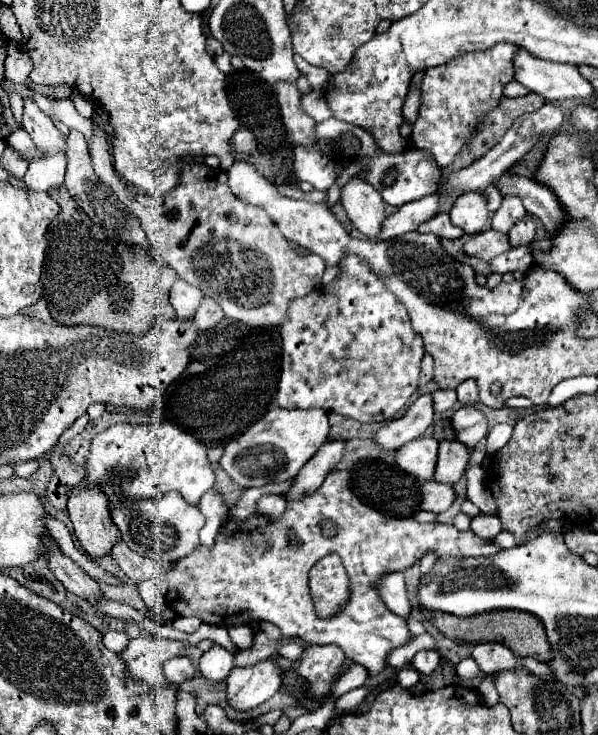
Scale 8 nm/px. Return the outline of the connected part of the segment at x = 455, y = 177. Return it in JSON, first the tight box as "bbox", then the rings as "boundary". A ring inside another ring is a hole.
{"bbox":[438,102,564,212],"boundary":[[[546,102],[540,110],[536,112],[530,112],[530,114],[522,114],[522,118],[516,118],[512,128],[504,134],[504,138],[480,160],[476,160],[474,164],[470,164],[468,168],[460,170],[458,174],[450,174],[448,178],[442,176],[440,178],[440,186],[438,186],[438,192],[452,192],[452,190],[472,190],[472,192],[480,192],[486,196],[486,204],[488,204],[488,210],[490,212],[496,212],[500,202],[502,202],[502,196],[500,196],[500,190],[494,186],[494,182],[514,164],[520,160],[520,156],[524,156],[532,146],[536,146],[540,142],[542,136],[548,136],[552,132],[558,132],[558,128],[562,126],[562,120],[564,120],[564,112],[562,108],[558,108],[556,104],[552,102]]]}

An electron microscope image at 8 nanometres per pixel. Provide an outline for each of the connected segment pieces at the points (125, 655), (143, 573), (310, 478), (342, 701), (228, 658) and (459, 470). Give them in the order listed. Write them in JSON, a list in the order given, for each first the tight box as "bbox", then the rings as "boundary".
[{"bbox":[120,638,186,686],"boundary":[[[136,638],[130,640],[128,648],[120,654],[122,662],[126,662],[126,670],[130,670],[130,674],[134,674],[134,678],[138,678],[140,682],[146,682],[148,686],[168,686],[164,674],[162,674],[162,664],[168,658],[174,658],[178,654],[182,654],[186,646],[174,640],[166,640],[166,638]]]},{"bbox":[110,540,158,584],"boundary":[[[118,540],[114,544],[110,556],[116,560],[116,564],[124,572],[126,580],[130,580],[134,584],[158,576],[158,562],[146,562],[146,558],[132,552],[124,540]]]},{"bbox":[286,440,346,500],"boundary":[[[330,440],[330,442],[326,442],[326,446],[318,448],[314,458],[310,458],[310,462],[306,462],[306,466],[298,472],[290,492],[286,494],[286,500],[302,498],[302,496],[318,490],[320,484],[324,482],[326,474],[340,462],[344,452],[346,452],[344,440]]]},{"bbox":[334,688,370,714],"boundary":[[[356,688],[356,690],[350,690],[350,692],[342,694],[342,696],[338,696],[338,698],[334,700],[336,712],[338,712],[338,714],[352,712],[352,710],[354,710],[362,700],[364,700],[364,696],[366,696],[368,692],[370,692],[368,688]]]},{"bbox":[198,644,234,684],"boundary":[[[216,644],[212,650],[202,654],[198,662],[198,672],[208,684],[220,684],[226,680],[232,666],[234,666],[234,656]]]},{"bbox":[434,440,474,484],"boundary":[[[442,440],[438,450],[438,466],[434,480],[456,484],[464,474],[474,450],[458,440]]]}]

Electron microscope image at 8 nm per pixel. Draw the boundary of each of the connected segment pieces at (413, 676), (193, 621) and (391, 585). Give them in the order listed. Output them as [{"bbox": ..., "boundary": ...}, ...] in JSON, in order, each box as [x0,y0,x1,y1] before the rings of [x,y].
[{"bbox":[398,666,420,688],"boundary":[[[412,666],[402,668],[402,670],[398,672],[398,682],[400,682],[404,688],[412,688],[418,680],[420,680],[420,674],[418,674]]]},{"bbox":[172,616,202,634],"boundary":[[[178,616],[178,618],[172,622],[172,626],[174,626],[176,630],[182,630],[182,632],[186,632],[186,634],[196,632],[200,624],[202,624],[202,622],[200,622],[198,618],[184,618],[184,616]]]},{"bbox":[380,574,412,618],"boundary":[[[388,574],[380,580],[380,596],[386,604],[386,608],[390,608],[394,614],[398,614],[400,618],[408,618],[412,612],[410,600],[406,596],[406,588],[404,588],[404,576],[402,574]]]}]

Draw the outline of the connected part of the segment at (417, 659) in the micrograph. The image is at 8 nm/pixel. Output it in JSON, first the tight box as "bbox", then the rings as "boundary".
{"bbox":[412,650,442,674],"boundary":[[[420,650],[416,656],[414,656],[414,660],[412,660],[412,666],[420,672],[420,674],[432,674],[434,670],[436,670],[436,666],[440,664],[440,660],[442,660],[442,656],[438,654],[438,652],[434,652],[434,650]]]}

